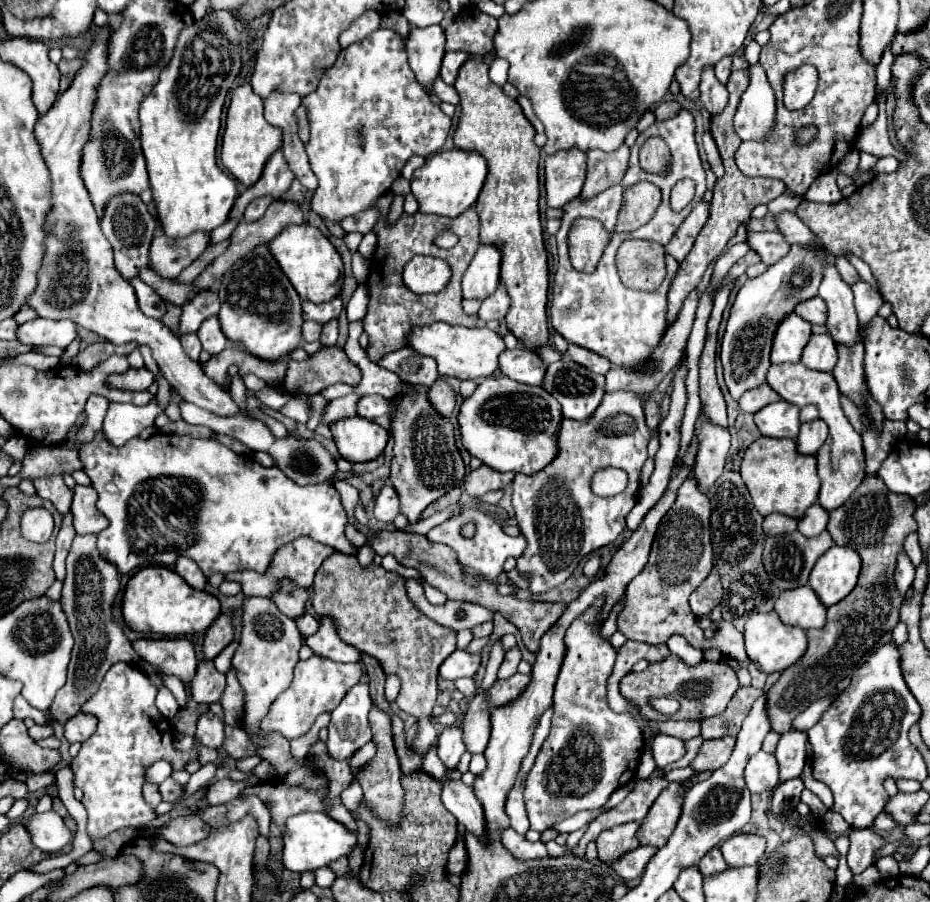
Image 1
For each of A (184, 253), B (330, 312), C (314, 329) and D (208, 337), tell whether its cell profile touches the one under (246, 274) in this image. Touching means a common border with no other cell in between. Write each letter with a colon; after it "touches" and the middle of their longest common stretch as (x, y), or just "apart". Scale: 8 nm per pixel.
A: apart
B: touches (301, 312)
C: touches (301, 332)
D: touches (222, 329)

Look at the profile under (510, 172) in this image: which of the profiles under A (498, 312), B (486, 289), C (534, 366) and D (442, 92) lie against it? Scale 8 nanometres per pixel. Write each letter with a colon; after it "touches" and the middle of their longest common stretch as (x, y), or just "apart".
A: touches (508, 296)
B: touches (500, 253)
C: touches (527, 347)
D: touches (457, 93)

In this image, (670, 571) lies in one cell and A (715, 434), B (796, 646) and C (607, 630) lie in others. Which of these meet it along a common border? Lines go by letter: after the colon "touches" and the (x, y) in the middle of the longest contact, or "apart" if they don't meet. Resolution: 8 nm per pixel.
A: touches (697, 480)
B: touches (744, 646)
C: touches (621, 611)

